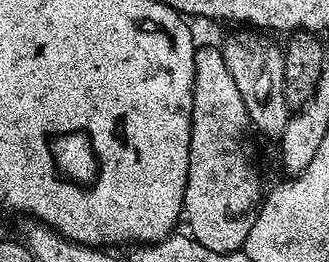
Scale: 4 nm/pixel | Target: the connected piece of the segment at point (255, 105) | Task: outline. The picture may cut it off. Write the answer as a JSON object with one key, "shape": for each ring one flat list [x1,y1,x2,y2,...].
{"shape":[[241,30,238,36,230,38,226,44,220,45,223,58,227,62,227,70,231,70,231,78,235,78,235,87,243,98,243,106,247,106,249,123,265,136,279,138,289,124,291,110,287,106,285,93,284,51,276,48,270,37,251,30]]}

